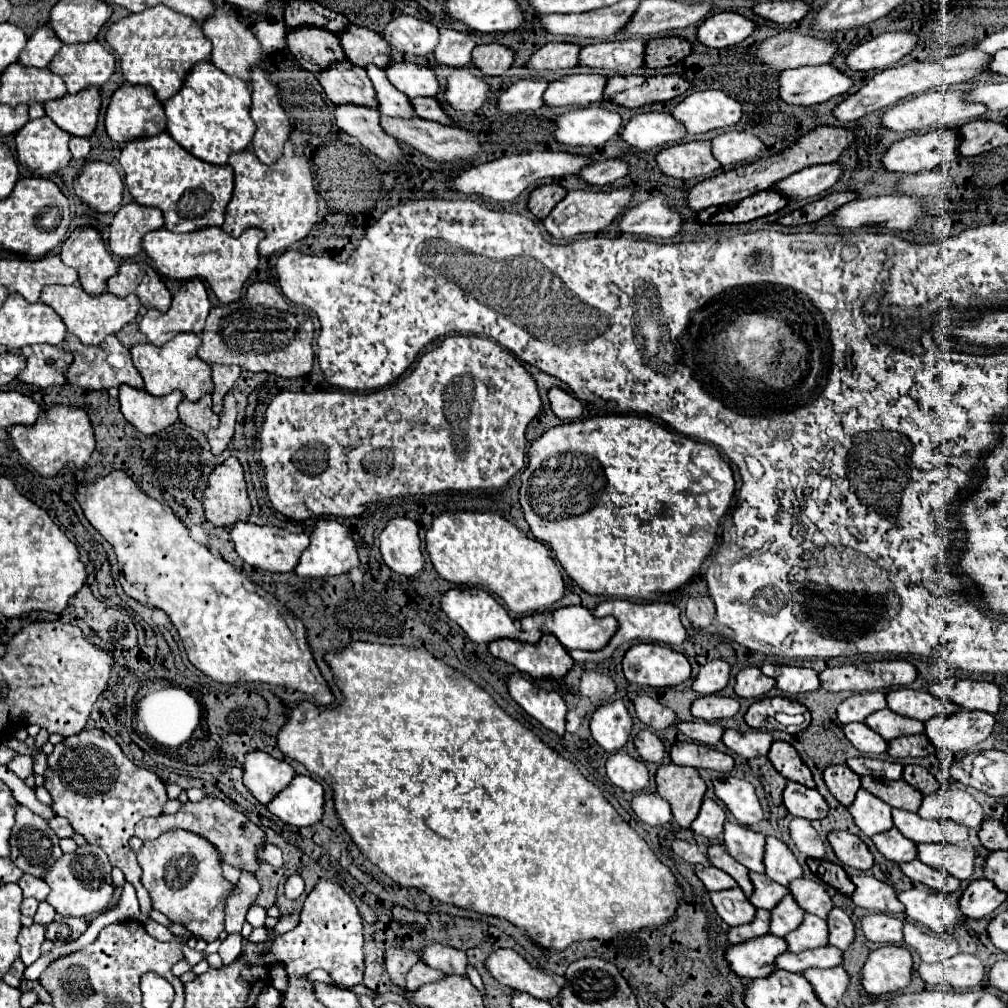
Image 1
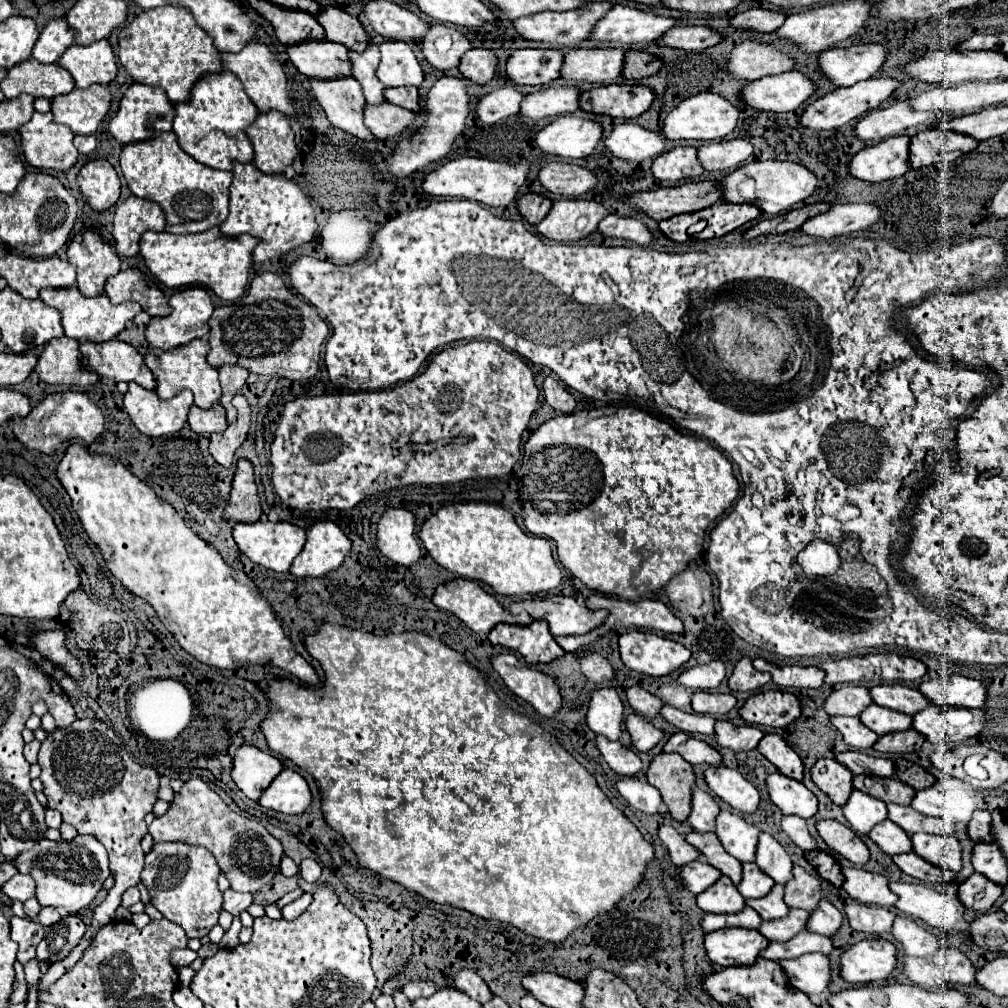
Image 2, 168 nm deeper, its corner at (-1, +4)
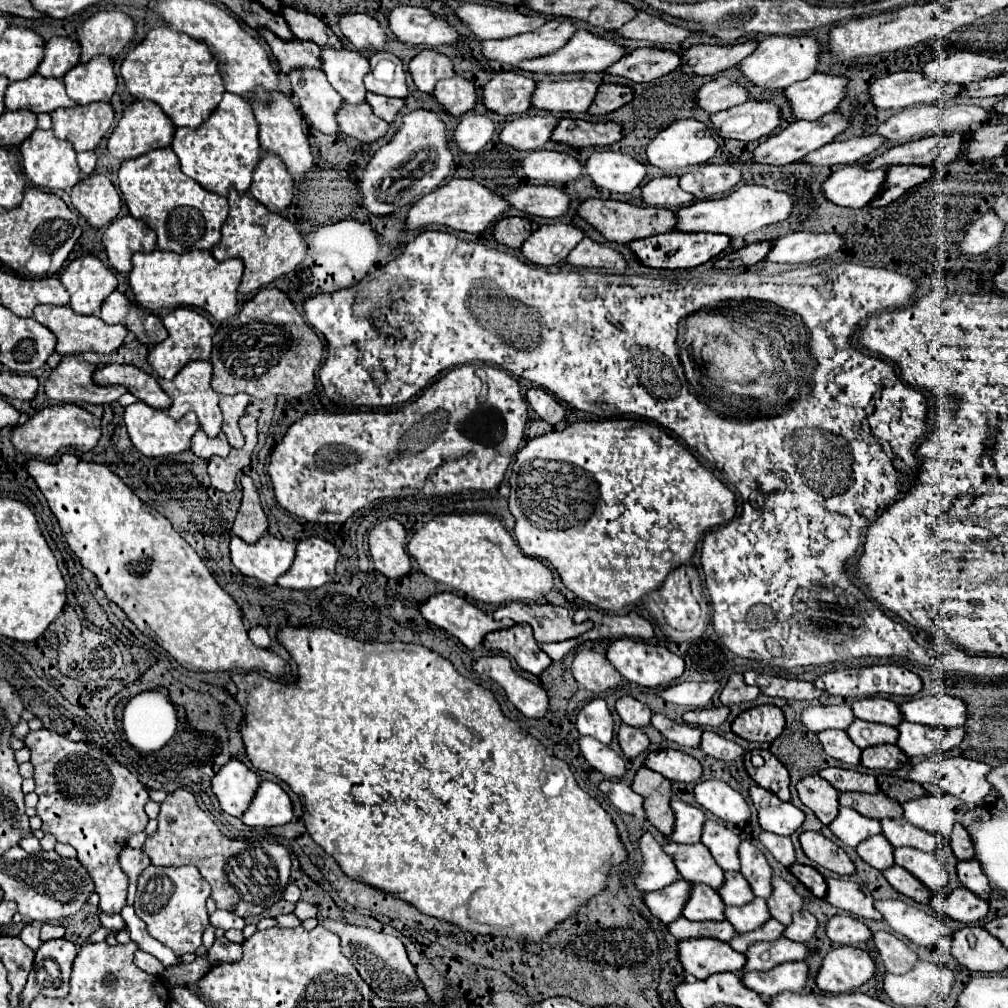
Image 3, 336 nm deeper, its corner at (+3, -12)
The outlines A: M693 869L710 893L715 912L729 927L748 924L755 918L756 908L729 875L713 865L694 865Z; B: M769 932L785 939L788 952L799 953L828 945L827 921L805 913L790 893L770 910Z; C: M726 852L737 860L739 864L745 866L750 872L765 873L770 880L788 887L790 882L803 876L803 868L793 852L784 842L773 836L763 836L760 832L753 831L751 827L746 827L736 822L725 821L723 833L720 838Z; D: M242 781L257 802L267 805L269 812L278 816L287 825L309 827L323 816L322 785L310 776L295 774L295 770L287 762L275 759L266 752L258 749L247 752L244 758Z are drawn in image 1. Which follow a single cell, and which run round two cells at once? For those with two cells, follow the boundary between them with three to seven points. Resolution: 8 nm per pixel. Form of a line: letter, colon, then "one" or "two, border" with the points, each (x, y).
A: two, border (736, 887), (722, 889), (709, 892)
B: two, border (806, 913), (801, 921), (783, 937)
C: two, border (766, 836), (764, 838), (762, 855), (762, 864), (765, 872)
D: two, border (295, 774), (268, 802), (268, 805)

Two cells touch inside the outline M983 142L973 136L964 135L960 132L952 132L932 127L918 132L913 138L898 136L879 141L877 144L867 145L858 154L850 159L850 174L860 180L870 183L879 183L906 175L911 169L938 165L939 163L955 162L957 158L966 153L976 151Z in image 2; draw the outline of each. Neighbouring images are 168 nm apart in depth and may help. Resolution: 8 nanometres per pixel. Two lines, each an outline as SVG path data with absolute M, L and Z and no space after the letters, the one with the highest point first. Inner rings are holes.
M932 127L918 132L910 142L911 169L955 162L966 153L976 151L983 142L973 136Z
M898 136L867 145L850 159L850 174L860 180L879 183L906 175L911 170L908 136Z

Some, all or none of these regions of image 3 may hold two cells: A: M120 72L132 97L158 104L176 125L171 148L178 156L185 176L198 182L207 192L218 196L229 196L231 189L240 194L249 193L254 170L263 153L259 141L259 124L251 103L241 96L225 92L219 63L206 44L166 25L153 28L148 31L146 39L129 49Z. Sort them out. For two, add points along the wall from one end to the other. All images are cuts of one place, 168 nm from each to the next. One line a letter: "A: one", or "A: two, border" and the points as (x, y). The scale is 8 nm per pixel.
A: two, border (225, 93), (221, 96), (215, 110), (195, 129), (182, 126), (177, 128)

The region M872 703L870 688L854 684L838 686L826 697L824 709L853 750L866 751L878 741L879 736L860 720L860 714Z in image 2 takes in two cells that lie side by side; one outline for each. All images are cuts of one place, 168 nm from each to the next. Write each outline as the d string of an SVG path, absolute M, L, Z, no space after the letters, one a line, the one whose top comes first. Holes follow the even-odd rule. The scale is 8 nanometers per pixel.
M847 684L838 686L826 697L824 709L830 717L860 717L860 714L874 703L868 686Z
M833 716L831 721L842 733L845 744L853 750L866 751L878 741L879 736L864 726L860 717Z

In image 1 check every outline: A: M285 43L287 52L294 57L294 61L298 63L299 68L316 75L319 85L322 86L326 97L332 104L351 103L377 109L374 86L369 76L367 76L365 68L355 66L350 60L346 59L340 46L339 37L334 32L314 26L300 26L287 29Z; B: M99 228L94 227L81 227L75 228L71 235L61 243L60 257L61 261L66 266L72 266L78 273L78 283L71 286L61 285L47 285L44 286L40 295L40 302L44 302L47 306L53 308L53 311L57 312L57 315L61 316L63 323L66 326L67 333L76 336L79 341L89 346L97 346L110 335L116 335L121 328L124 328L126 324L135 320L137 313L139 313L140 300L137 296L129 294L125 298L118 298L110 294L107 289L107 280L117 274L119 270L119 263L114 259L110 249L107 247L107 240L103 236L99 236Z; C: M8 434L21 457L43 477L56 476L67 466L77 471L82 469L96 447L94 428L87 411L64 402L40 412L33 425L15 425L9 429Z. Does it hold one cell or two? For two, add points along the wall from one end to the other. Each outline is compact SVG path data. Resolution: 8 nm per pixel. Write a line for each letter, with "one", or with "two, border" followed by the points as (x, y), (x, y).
A: two, border (345, 59), (333, 62), (315, 74)
B: two, border (77, 284), (91, 295), (106, 291)
C: one

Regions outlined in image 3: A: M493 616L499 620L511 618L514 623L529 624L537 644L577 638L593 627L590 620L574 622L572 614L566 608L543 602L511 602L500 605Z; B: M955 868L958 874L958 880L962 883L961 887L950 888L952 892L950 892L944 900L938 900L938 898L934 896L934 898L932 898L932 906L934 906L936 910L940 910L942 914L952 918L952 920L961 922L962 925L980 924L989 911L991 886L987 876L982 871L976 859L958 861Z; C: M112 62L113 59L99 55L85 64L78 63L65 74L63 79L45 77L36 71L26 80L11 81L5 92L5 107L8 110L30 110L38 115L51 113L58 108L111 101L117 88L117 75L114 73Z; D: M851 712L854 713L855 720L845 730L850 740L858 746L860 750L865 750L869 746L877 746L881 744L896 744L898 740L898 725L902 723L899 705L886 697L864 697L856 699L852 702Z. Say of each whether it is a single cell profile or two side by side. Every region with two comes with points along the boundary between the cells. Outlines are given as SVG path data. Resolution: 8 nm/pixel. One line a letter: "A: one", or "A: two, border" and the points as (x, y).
A: one
B: two, border (961, 887), (967, 887), (976, 895), (988, 901)
C: two, border (63, 79), (65, 92), (76, 104)
D: two, border (855, 719), (876, 721), (896, 727)

